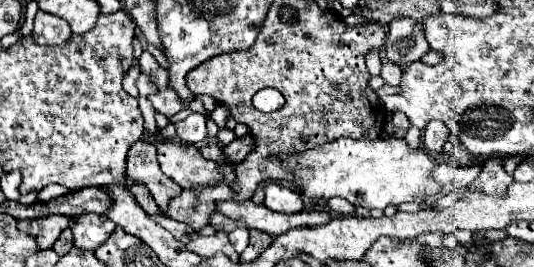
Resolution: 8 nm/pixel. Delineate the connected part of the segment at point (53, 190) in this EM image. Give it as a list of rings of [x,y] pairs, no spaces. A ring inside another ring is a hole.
[[[50,184],[41,190],[38,194],[37,201],[50,201],[50,199],[54,199],[56,197],[71,193],[72,191],[67,188],[58,185],[58,184]]]

